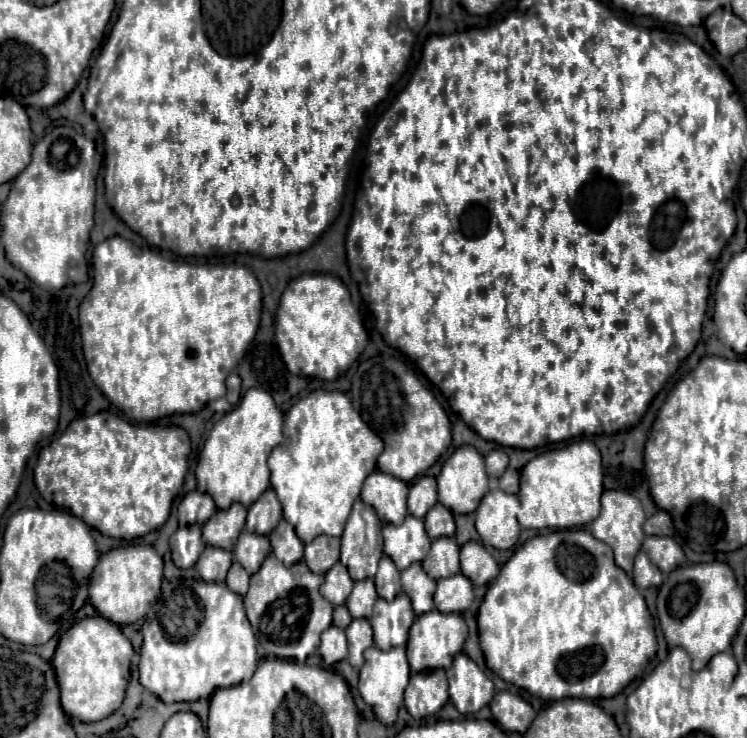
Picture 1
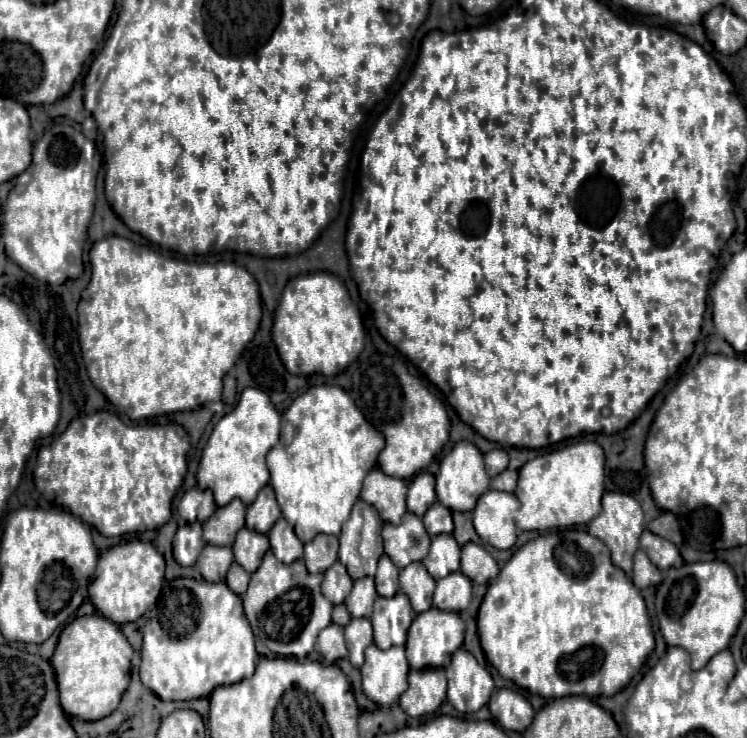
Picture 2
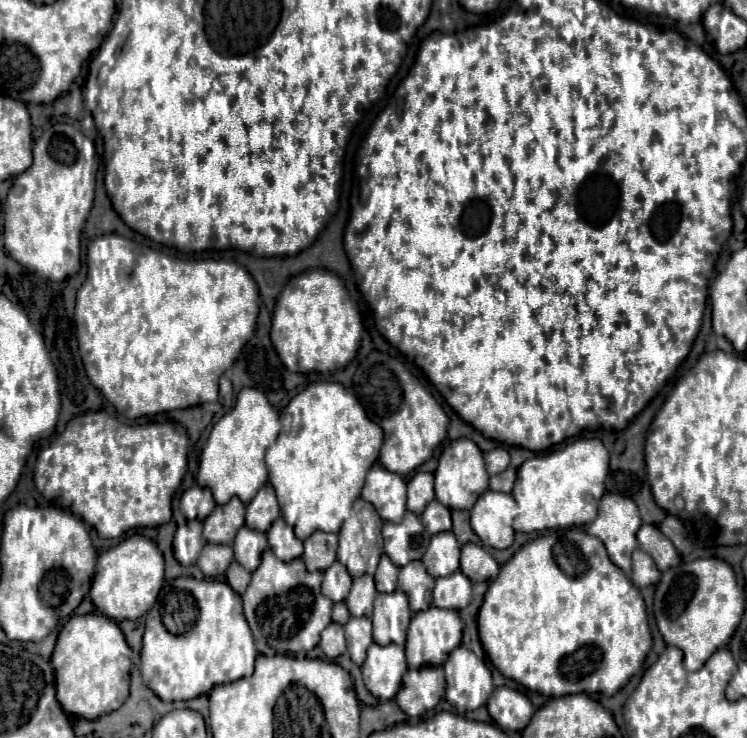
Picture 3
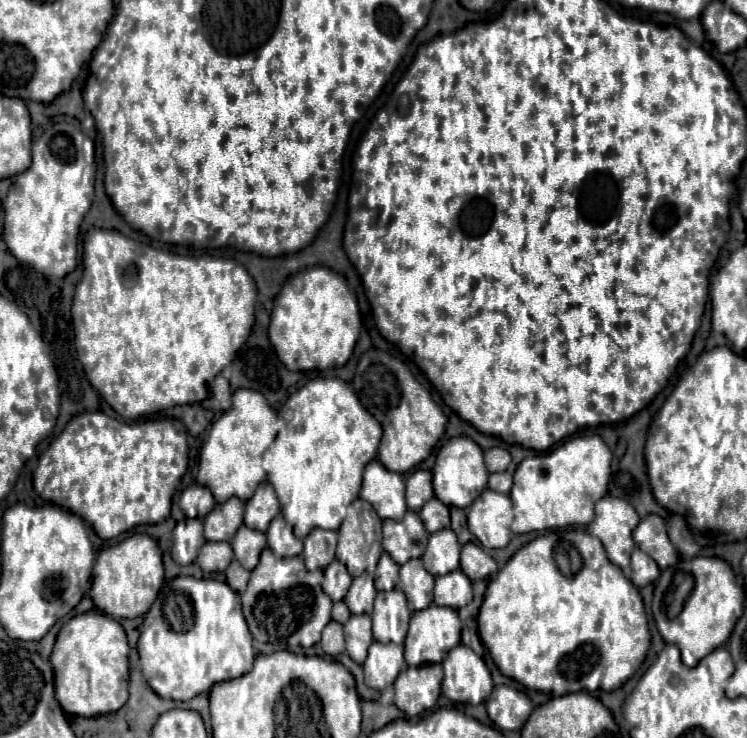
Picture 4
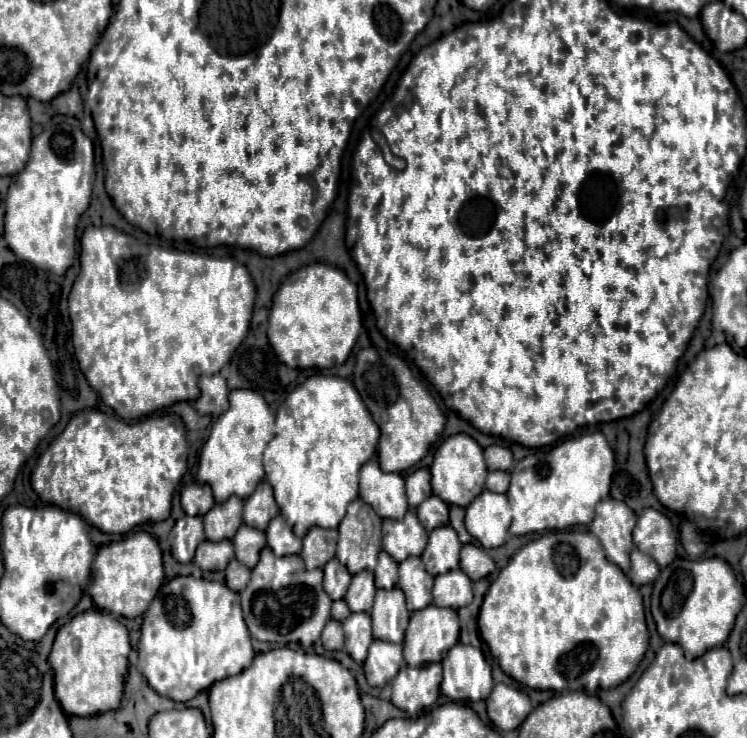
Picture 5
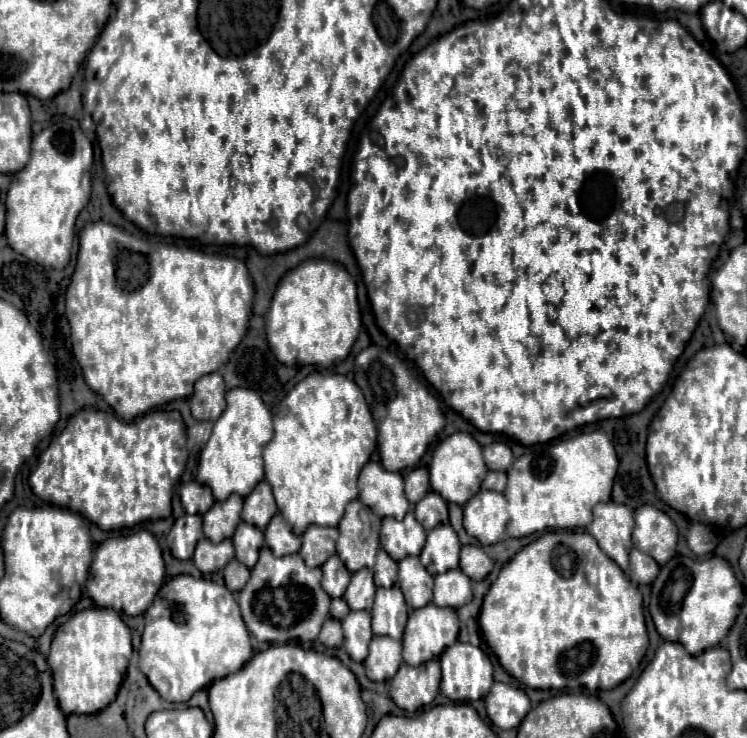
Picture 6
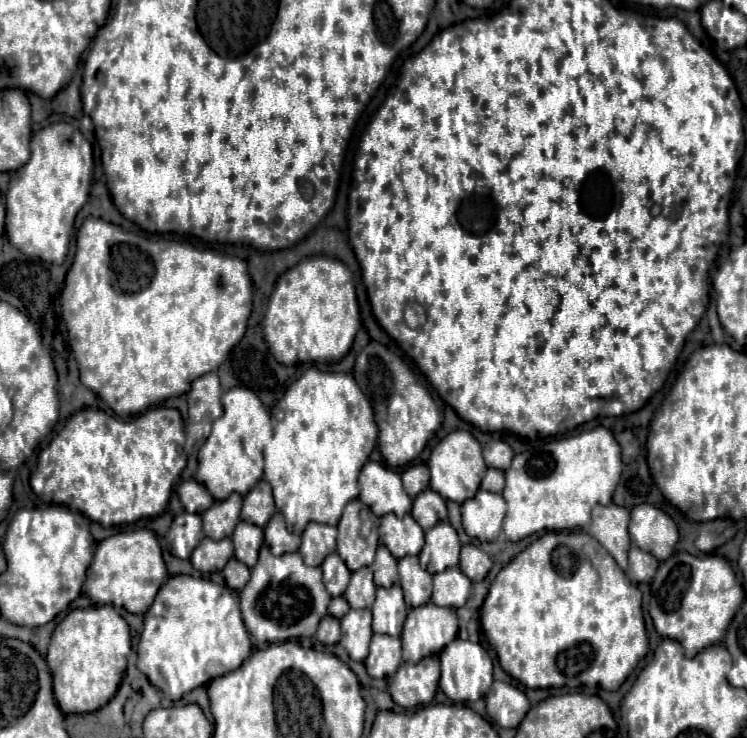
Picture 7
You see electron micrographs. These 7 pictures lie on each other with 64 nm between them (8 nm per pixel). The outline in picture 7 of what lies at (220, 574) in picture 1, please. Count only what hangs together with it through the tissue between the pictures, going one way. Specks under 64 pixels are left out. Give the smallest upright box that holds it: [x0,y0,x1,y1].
[190,538,234,572]

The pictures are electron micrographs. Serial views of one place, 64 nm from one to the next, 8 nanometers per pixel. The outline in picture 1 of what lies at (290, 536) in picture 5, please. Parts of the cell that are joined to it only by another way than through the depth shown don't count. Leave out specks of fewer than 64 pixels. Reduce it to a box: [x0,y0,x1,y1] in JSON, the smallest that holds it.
[268,520,304,566]

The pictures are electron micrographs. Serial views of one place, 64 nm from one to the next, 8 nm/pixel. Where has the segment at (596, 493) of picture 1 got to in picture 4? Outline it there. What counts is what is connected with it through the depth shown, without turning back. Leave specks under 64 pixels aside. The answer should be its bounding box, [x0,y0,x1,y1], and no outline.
[510,436,612,534]

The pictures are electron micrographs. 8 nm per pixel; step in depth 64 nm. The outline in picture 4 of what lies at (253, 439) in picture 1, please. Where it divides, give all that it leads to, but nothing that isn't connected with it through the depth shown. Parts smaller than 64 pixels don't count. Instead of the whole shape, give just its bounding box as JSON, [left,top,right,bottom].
[198,388,284,504]

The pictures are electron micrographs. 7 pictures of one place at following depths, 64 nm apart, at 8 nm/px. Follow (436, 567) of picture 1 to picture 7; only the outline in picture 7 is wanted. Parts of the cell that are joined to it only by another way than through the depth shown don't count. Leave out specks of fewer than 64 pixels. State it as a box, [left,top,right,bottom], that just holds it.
[420,522,460,574]

